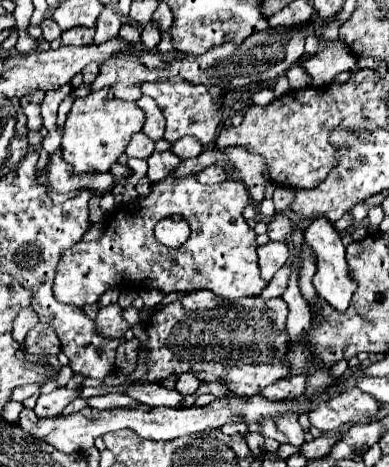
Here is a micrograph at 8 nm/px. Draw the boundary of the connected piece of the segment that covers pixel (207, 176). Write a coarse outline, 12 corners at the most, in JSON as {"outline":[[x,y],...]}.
{"outline":[[223,165],[205,167],[197,181],[217,185],[229,179]]}

